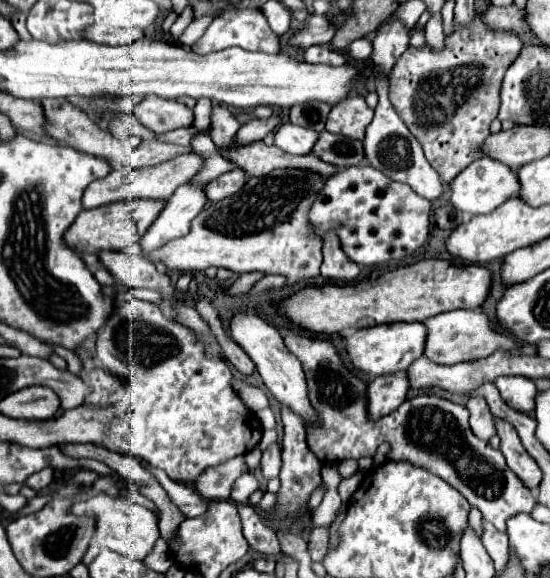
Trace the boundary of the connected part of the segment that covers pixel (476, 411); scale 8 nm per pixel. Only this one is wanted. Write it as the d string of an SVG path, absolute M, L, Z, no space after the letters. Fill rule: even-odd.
M471 397L467 403L467 409L471 413L469 425L475 431L475 435L479 439L489 441L497 433L497 429L495 429L495 419L491 417L491 411L487 409L487 403L479 401L479 397Z

